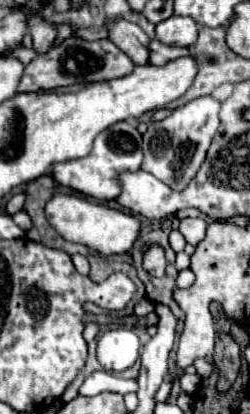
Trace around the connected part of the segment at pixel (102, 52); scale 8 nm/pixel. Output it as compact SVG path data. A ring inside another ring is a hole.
M76 37L64 39L58 47L50 49L44 55L38 55L24 69L24 75L18 83L16 93L36 93L36 91L52 91L56 87L66 87L72 83L90 83L90 81L108 81L116 77L124 77L134 69L132 59L122 53L110 39L100 41L84 41Z

